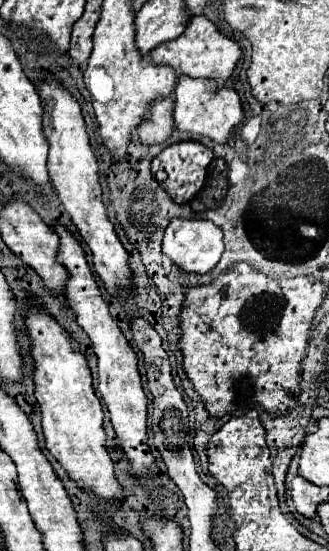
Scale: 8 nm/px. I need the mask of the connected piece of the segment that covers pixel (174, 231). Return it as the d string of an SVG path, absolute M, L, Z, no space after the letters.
M173 218L163 234L163 254L175 262L185 272L205 274L213 270L223 254L223 232L219 226L215 226L211 220L185 220L185 218Z

